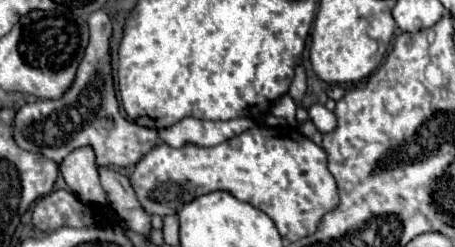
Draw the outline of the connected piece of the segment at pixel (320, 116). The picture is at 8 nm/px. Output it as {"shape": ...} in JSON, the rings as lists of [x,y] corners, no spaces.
{"shape":[[[322,105],[310,107],[310,121],[318,127],[320,133],[330,133],[336,129],[336,117],[332,111],[328,111]]]}

